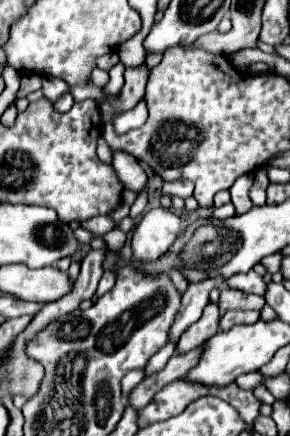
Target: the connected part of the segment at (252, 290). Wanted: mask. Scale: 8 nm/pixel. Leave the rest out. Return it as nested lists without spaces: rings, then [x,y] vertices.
[[[251,270],[245,276],[241,276],[241,274],[231,276],[227,280],[227,286],[235,288],[235,290],[241,290],[241,292],[247,292],[247,294],[263,294],[265,282],[263,282],[263,278],[255,270]]]

